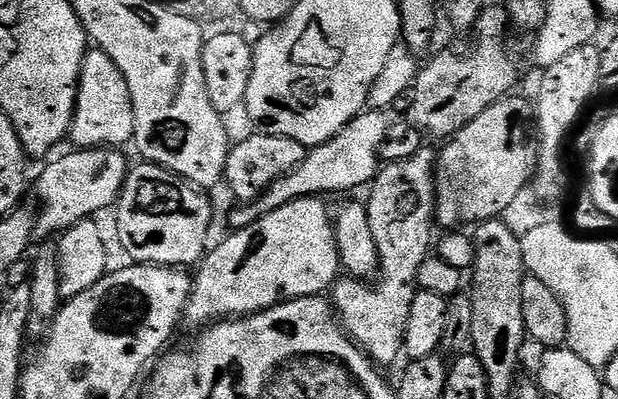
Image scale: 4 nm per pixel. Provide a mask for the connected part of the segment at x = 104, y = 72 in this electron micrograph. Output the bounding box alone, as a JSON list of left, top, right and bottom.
[70,50,134,149]

